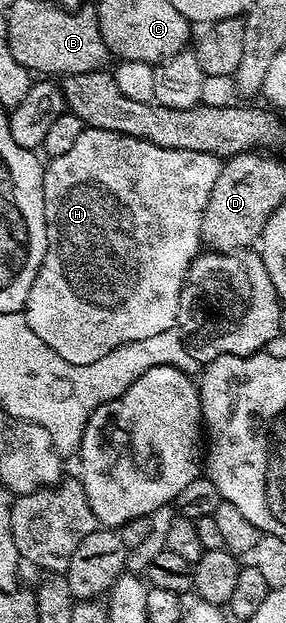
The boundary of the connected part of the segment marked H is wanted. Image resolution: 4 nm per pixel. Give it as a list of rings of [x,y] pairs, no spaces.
[[[83,127],[80,139],[72,145],[72,150],[53,157],[44,168],[44,186],[42,187],[42,207],[46,211],[46,253],[42,259],[40,270],[32,282],[32,290],[28,290],[28,298],[24,315],[28,326],[64,362],[73,364],[91,364],[104,354],[116,350],[121,344],[140,342],[140,338],[153,338],[161,334],[165,328],[175,327],[178,323],[178,307],[182,287],[186,284],[186,275],[192,263],[203,247],[202,219],[208,206],[208,198],[212,194],[212,186],[216,186],[216,178],[222,172],[223,161],[213,152],[193,152],[192,150],[172,150],[161,148],[150,140],[141,140],[125,136],[119,132],[109,132],[99,128]]]

